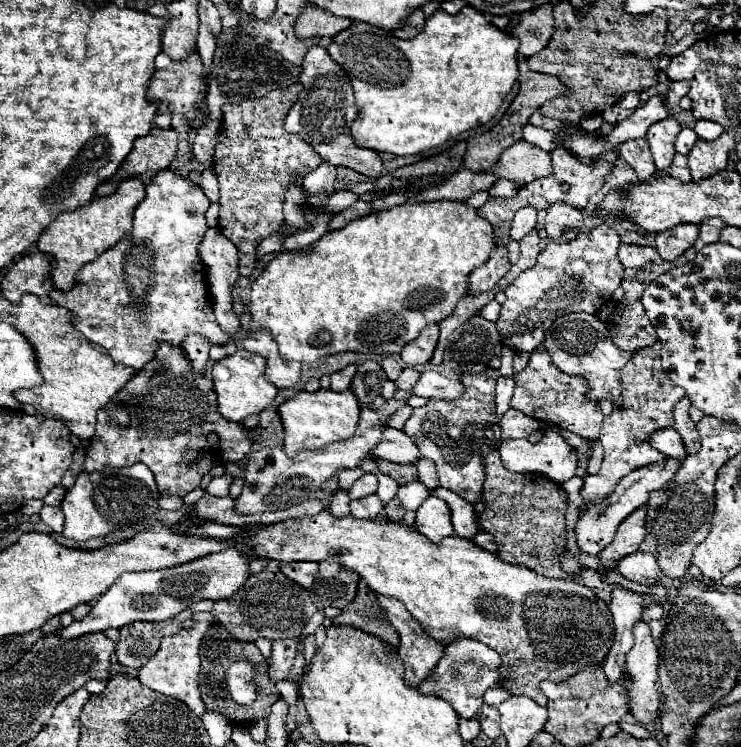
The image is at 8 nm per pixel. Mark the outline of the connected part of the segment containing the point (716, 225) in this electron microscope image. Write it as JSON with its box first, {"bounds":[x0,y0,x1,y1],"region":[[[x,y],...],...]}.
{"bounds":[695,219,725,245],"region":[[[705,219],[701,225],[699,225],[699,239],[695,243],[697,245],[709,245],[709,243],[715,243],[719,241],[719,233],[721,229],[725,227],[725,223],[721,219]]]}

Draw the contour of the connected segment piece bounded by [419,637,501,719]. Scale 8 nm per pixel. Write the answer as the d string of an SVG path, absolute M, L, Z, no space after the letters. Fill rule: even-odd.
M459 637L445 647L441 661L431 671L431 675L419 685L419 691L423 695L433 695L433 697L441 697L441 699L449 701L453 705L453 709L459 713L459 717L473 719L473 717L477 717L479 709L483 707L485 691L499 681L499 673L497 673L499 663L501 663L499 655L491 647L487 647L475 639Z

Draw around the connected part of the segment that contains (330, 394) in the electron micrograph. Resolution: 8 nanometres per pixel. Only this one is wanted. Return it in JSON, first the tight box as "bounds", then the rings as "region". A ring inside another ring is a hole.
{"bounds":[279,389,359,457],"region":[[[319,389],[317,393],[301,391],[279,407],[279,415],[285,427],[285,453],[287,457],[295,457],[301,451],[317,451],[323,445],[331,445],[335,441],[347,441],[353,437],[357,419],[359,419],[359,401],[351,391],[335,393],[331,389]]]}

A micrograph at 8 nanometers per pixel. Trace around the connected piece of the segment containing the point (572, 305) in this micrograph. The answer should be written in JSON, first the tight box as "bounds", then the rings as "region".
{"bounds":[497,223,623,353],"region":[[[609,223],[579,233],[567,243],[549,243],[537,255],[537,263],[505,289],[507,301],[497,319],[501,343],[519,353],[533,353],[543,343],[547,329],[557,317],[579,311],[597,313],[623,279],[623,265],[617,259],[617,249],[619,235]]]}

